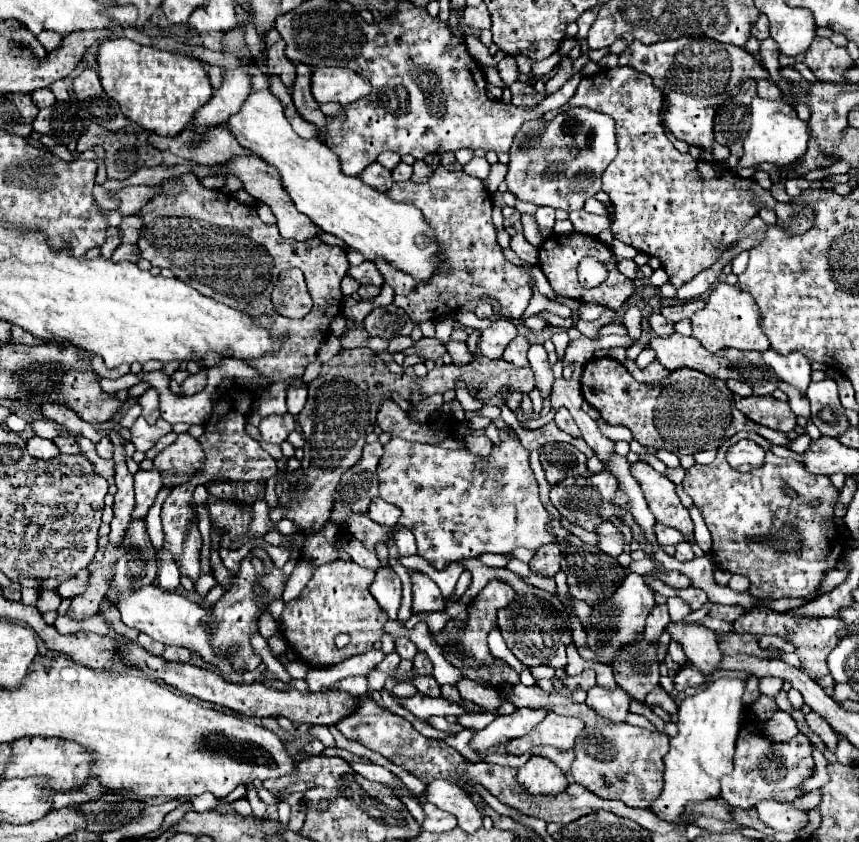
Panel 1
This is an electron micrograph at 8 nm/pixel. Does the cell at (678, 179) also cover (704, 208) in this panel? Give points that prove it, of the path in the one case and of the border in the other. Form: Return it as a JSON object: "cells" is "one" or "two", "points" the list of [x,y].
{"cells":"one","points":[[688,200]]}

